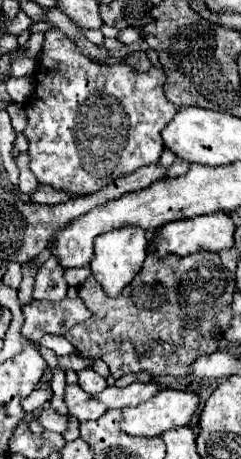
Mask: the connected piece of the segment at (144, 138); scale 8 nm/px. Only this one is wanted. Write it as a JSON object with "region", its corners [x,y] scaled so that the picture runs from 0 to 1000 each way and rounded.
{"region":[[[207,61],[183,74],[183,96],[166,109],[141,209],[100,227],[116,275],[91,292],[124,309],[124,370],[141,375],[149,392],[232,414],[274,414],[332,427],[398,418],[481,388],[556,375],[564,366],[647,357],[680,327],[664,288],[739,240],[689,218],[672,187],[672,148],[631,144],[622,157],[581,161],[506,137],[448,144],[382,135],[257,65]]]}

